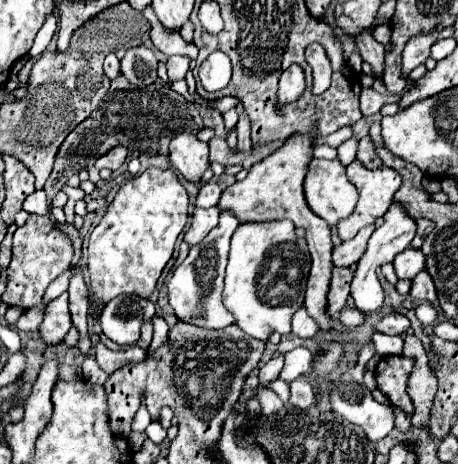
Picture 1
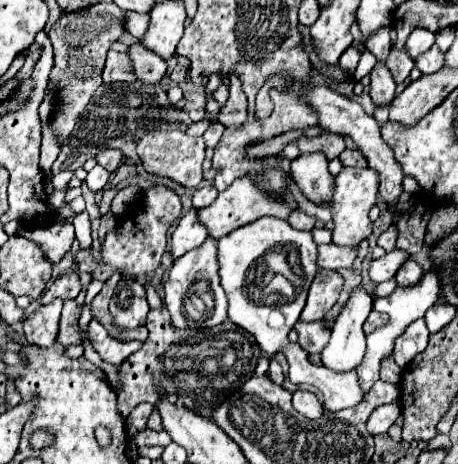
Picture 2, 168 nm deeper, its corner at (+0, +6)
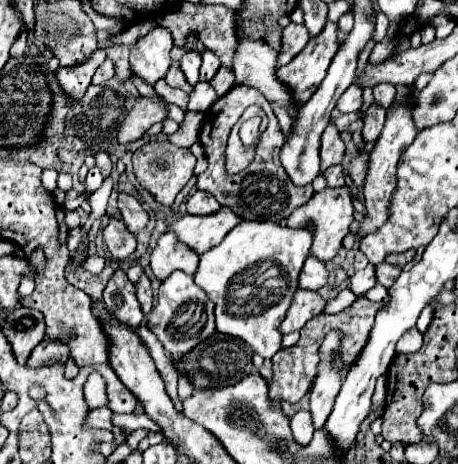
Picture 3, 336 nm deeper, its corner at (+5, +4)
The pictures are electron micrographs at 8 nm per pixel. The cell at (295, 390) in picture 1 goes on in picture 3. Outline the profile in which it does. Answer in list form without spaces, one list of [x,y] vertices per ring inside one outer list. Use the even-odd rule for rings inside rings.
[[[297,412],[291,420],[291,430],[295,434],[297,444],[309,444],[313,438],[313,424],[309,412]]]

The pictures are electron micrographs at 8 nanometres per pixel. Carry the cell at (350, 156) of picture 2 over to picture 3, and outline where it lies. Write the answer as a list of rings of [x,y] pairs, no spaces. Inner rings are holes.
[[[341,164],[327,168],[327,170],[323,172],[323,176],[327,178],[327,186],[329,186],[329,188],[331,188],[331,186],[335,188],[335,186],[343,186],[343,184],[347,184],[347,182],[345,182],[345,174],[343,174]]]

